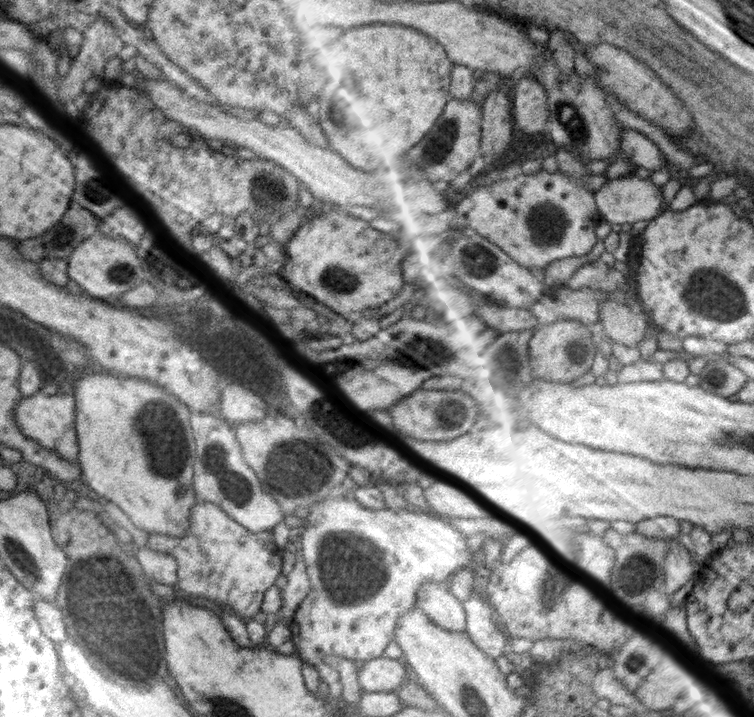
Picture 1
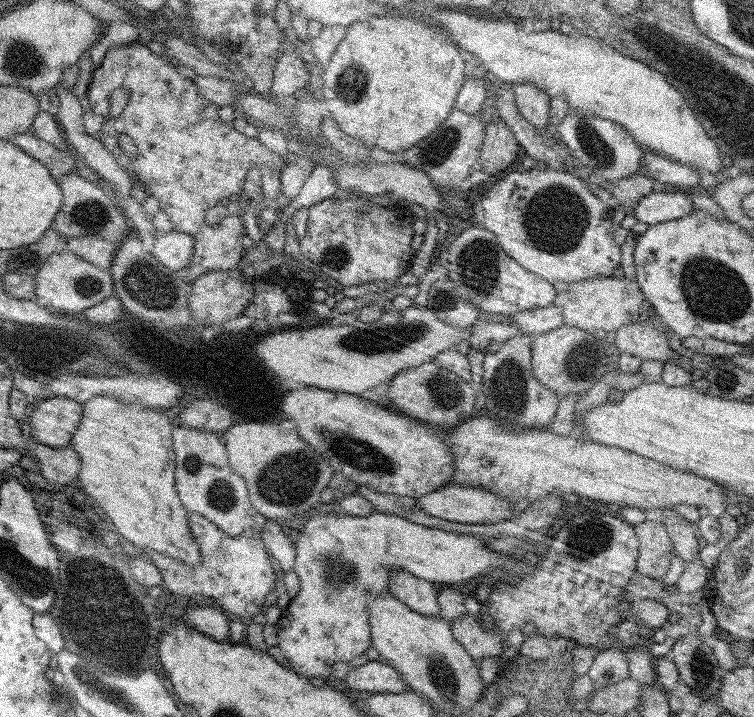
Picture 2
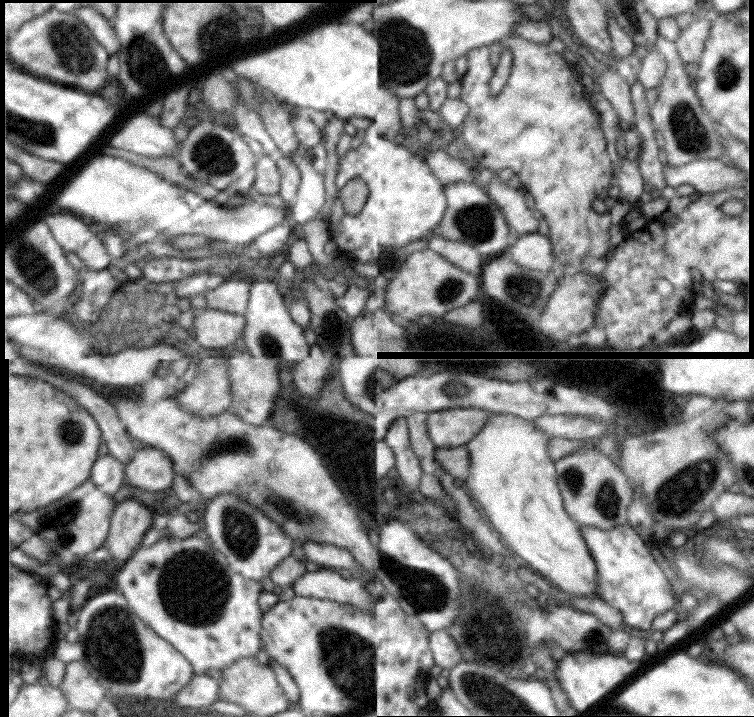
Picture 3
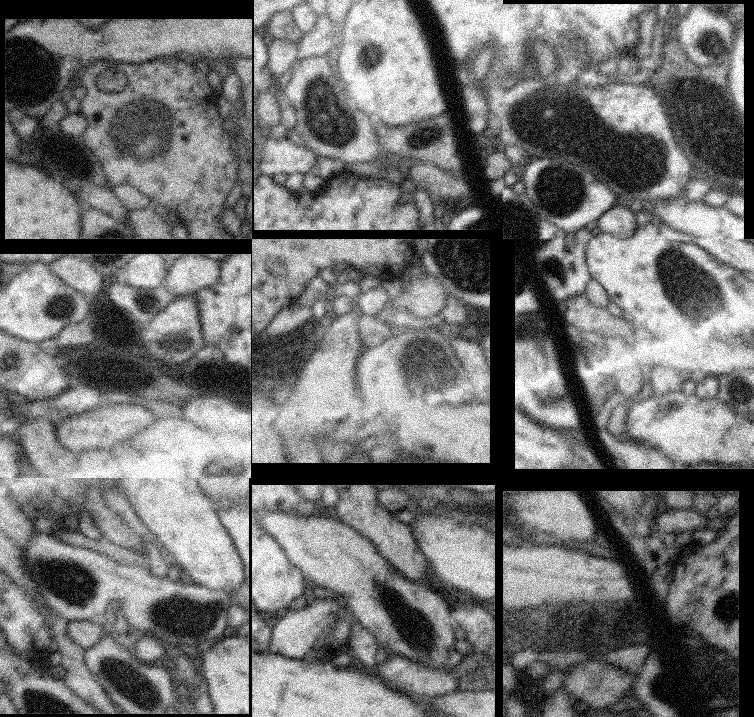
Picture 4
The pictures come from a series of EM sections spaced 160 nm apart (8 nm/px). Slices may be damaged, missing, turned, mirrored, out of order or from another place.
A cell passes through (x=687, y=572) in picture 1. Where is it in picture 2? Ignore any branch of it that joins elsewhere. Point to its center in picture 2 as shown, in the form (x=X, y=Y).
(x=681, y=530)

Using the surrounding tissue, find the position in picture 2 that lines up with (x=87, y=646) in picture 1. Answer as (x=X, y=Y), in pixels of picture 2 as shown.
(x=76, y=647)

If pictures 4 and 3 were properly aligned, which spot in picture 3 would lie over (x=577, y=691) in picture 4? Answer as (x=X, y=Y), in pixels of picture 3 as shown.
(x=187, y=322)

